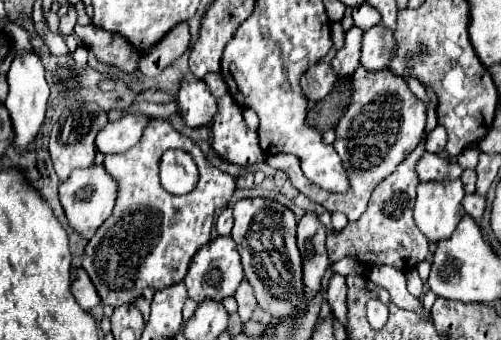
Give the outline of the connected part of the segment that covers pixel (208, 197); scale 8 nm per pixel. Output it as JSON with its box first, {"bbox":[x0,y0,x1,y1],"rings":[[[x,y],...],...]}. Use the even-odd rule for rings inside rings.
{"bbox":[83,119,235,303],"rings":[[[151,119],[135,147],[121,155],[105,155],[105,171],[117,181],[117,203],[111,217],[85,245],[83,269],[91,277],[101,303],[133,303],[145,287],[163,289],[181,283],[193,255],[209,243],[215,211],[225,207],[235,191],[235,181],[215,169],[201,149],[177,133],[165,119]],[[167,149],[187,151],[199,167],[199,183],[187,195],[171,195],[161,187],[159,161]]]}

